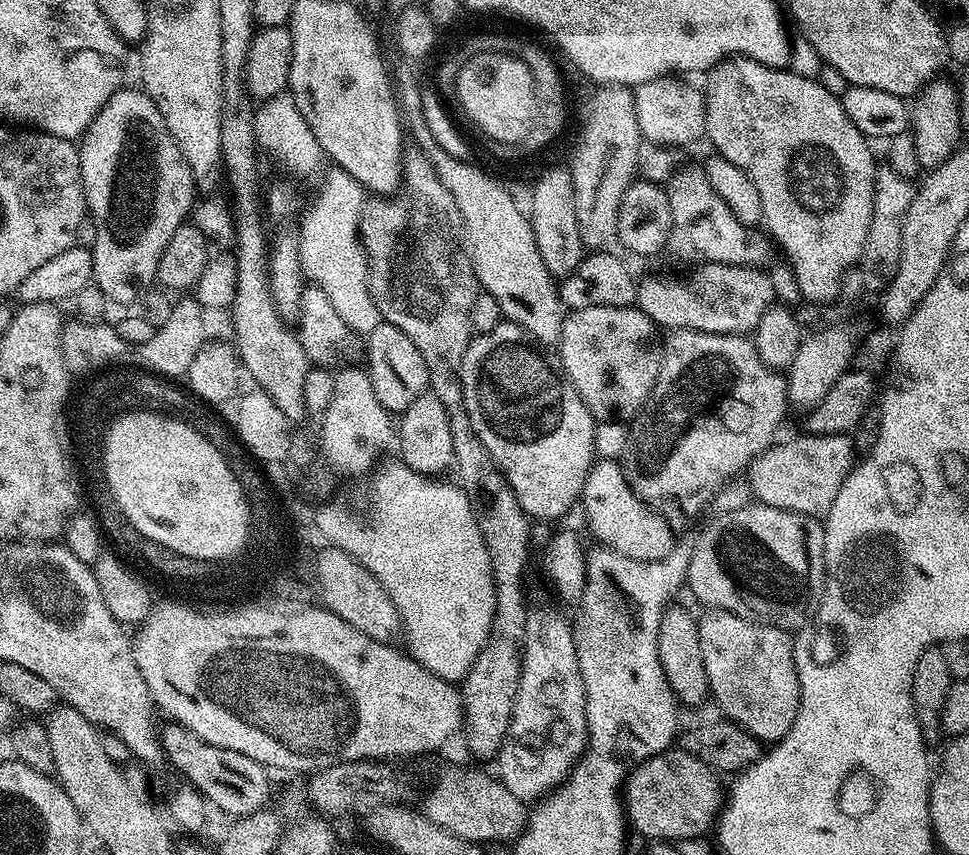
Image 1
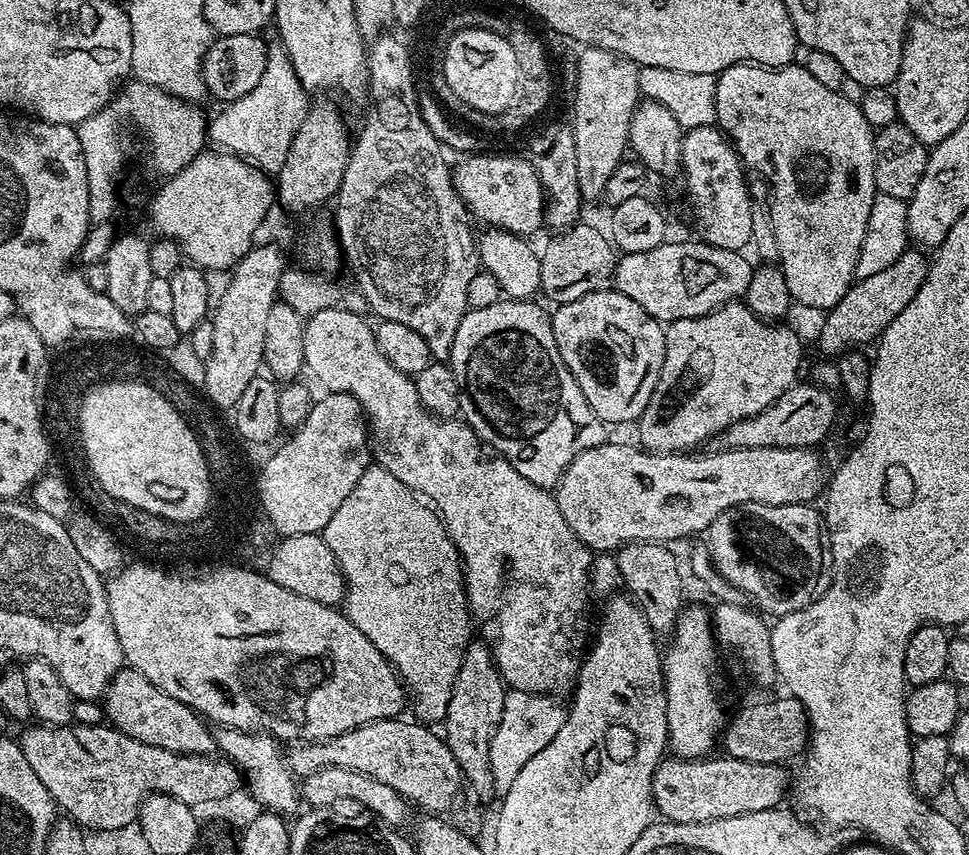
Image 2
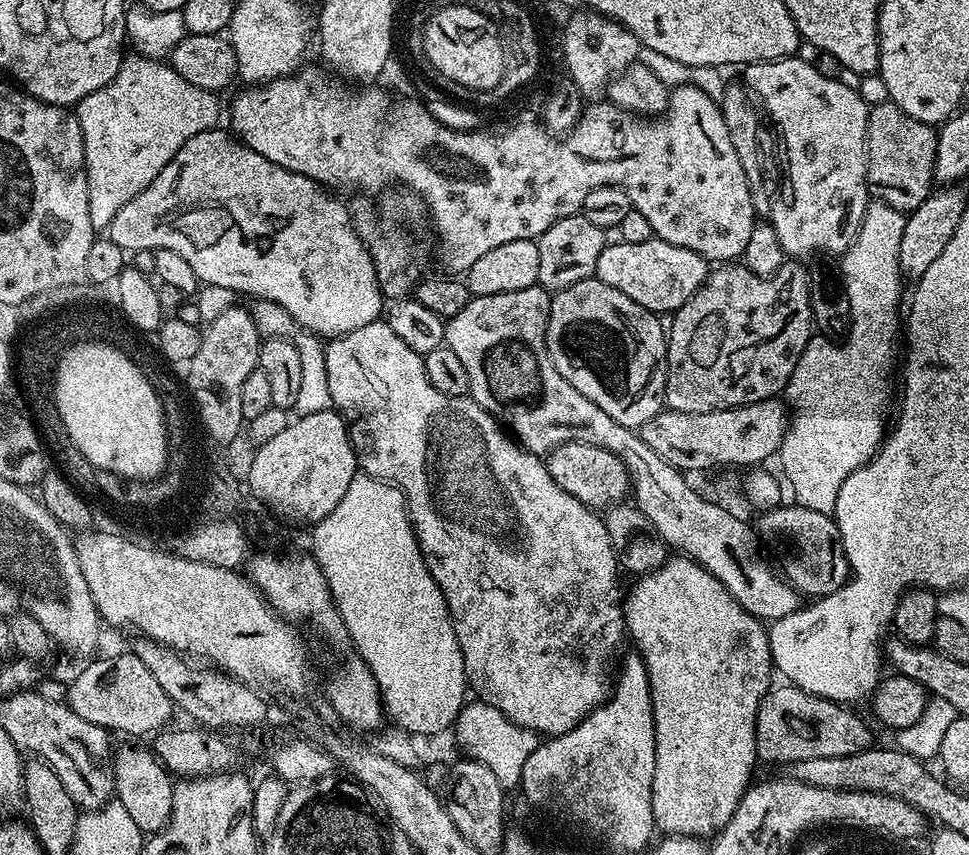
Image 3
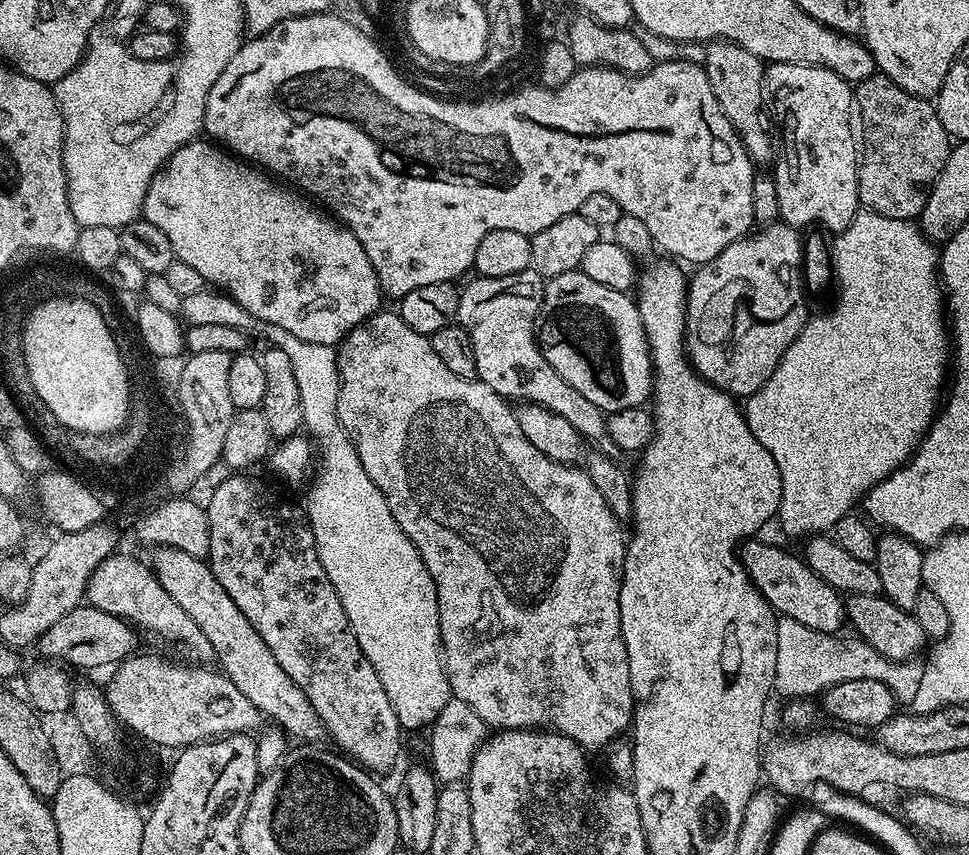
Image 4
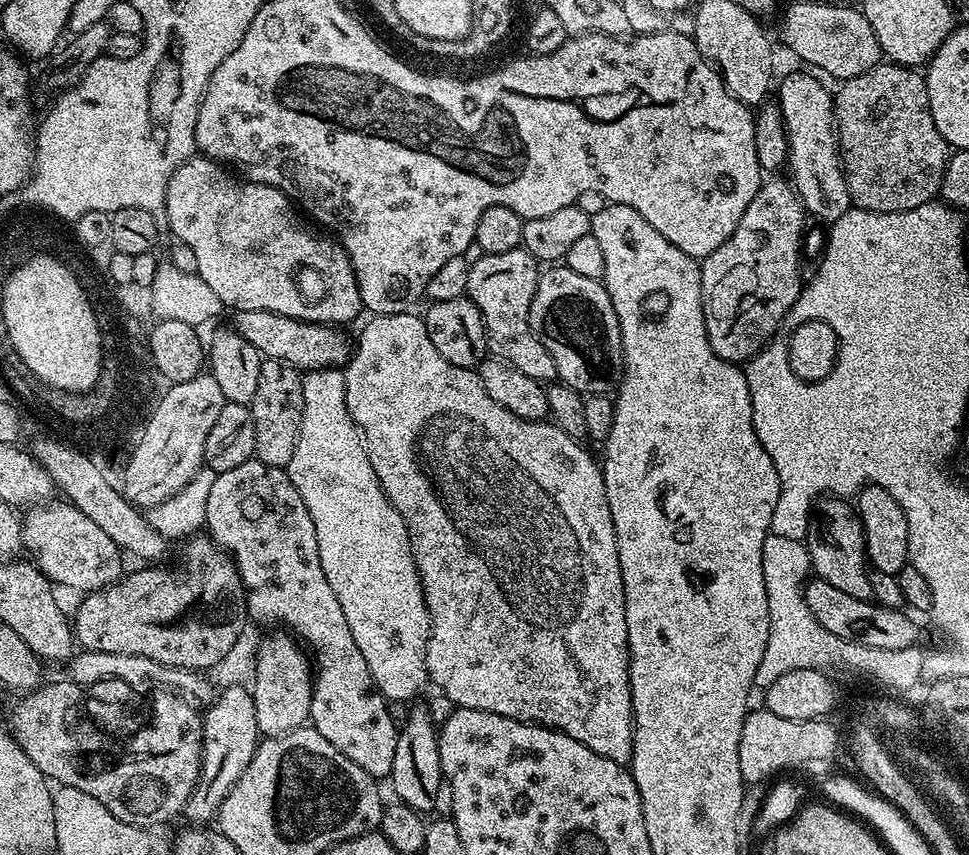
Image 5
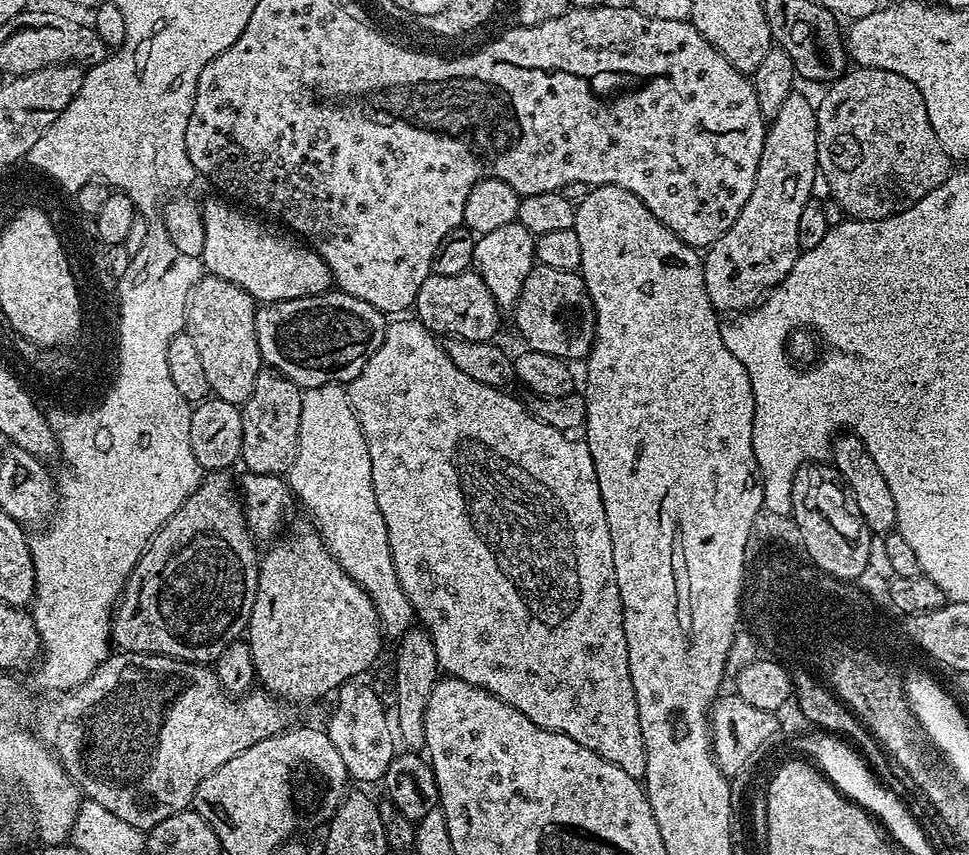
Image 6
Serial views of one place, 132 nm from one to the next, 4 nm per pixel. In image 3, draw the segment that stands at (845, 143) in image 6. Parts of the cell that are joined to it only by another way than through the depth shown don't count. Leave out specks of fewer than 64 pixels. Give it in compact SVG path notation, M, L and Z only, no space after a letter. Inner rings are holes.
M881 102L869 107L864 151L868 154L868 191L871 199L886 202L886 206L894 206L894 210L902 213L913 212L934 191L934 166L936 165L935 127L926 122L918 122L918 118L910 118L906 110L902 110L891 102Z

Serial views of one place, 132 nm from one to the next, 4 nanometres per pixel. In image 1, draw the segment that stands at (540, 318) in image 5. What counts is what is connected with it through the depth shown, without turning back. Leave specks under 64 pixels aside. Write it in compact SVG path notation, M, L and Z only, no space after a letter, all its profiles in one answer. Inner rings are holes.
M590 306L589 308L574 308L565 315L564 325L562 326L562 334L560 335L560 343L558 351L560 351L560 360L562 371L571 384L578 390L578 394L582 398L582 402L586 402L586 406L591 410L593 417L596 418L631 418L636 415L636 411L644 404L644 399L650 394L650 390L654 386L654 382L658 378L658 370L660 369L660 354L662 351L662 336L658 331L658 325L647 316L639 306L627 308L626 306Z

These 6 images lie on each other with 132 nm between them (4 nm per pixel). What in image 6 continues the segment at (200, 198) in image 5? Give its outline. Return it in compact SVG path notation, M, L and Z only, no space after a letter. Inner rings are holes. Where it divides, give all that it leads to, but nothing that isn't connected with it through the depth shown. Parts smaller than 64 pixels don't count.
M224 200L203 201L202 211L206 230L203 267L211 275L234 282L234 286L252 295L253 300L273 304L279 300L317 296L333 287L326 262L322 262L307 243L297 242L291 235L283 236L267 228L263 219L255 220Z

